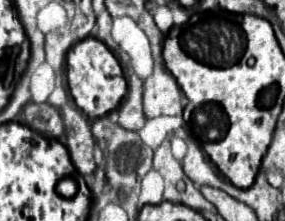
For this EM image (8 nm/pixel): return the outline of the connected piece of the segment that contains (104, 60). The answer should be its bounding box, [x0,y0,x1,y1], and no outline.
[66,37,128,119]

